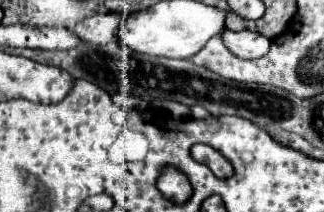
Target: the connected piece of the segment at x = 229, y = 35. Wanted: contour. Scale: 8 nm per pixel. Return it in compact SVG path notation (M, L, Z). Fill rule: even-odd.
M225 30L221 38L223 38L223 44L229 48L229 52L235 54L237 58L257 60L269 52L269 40L251 30L241 30L241 32Z

